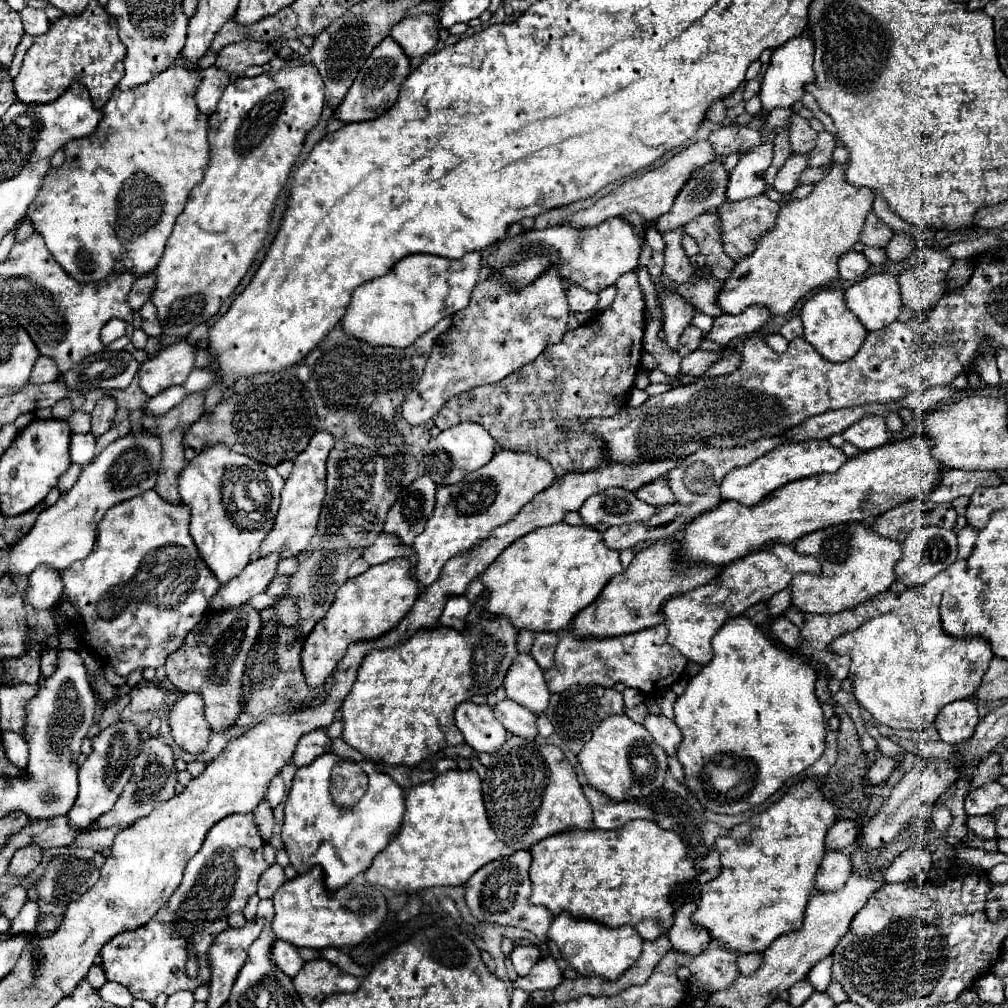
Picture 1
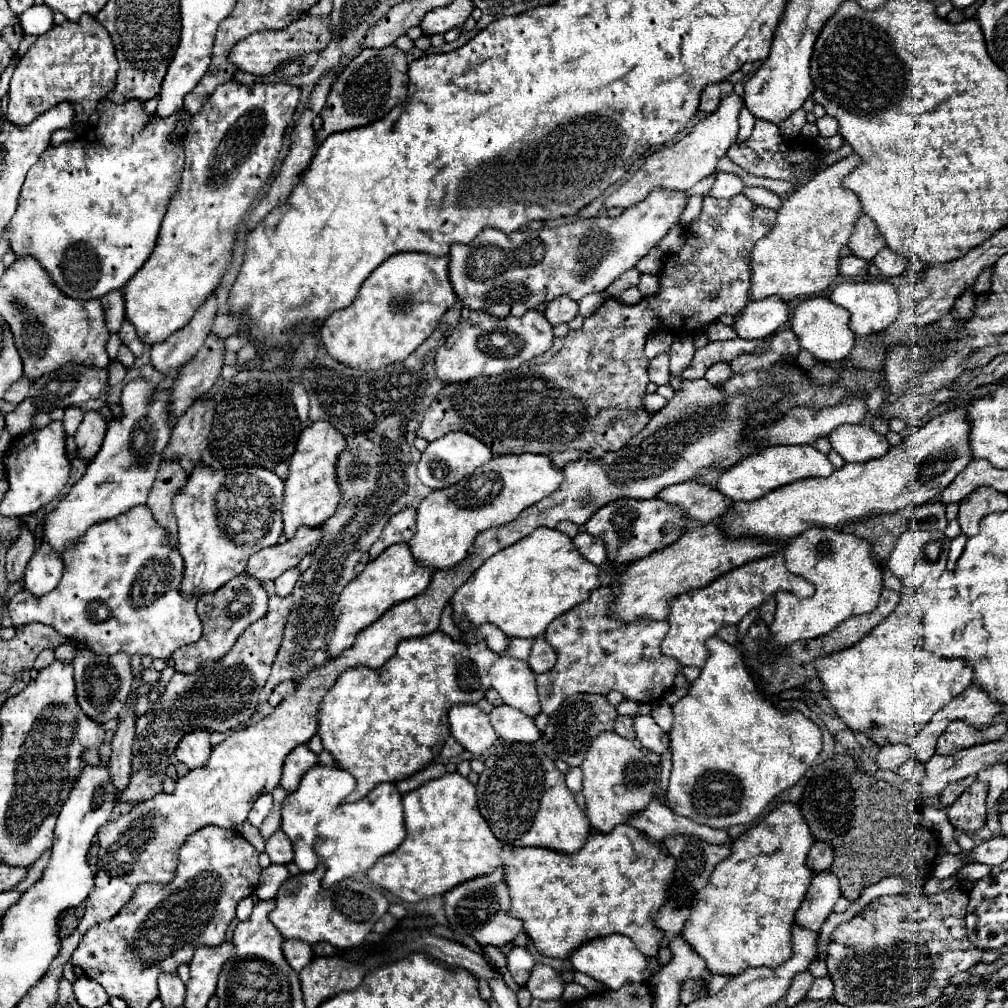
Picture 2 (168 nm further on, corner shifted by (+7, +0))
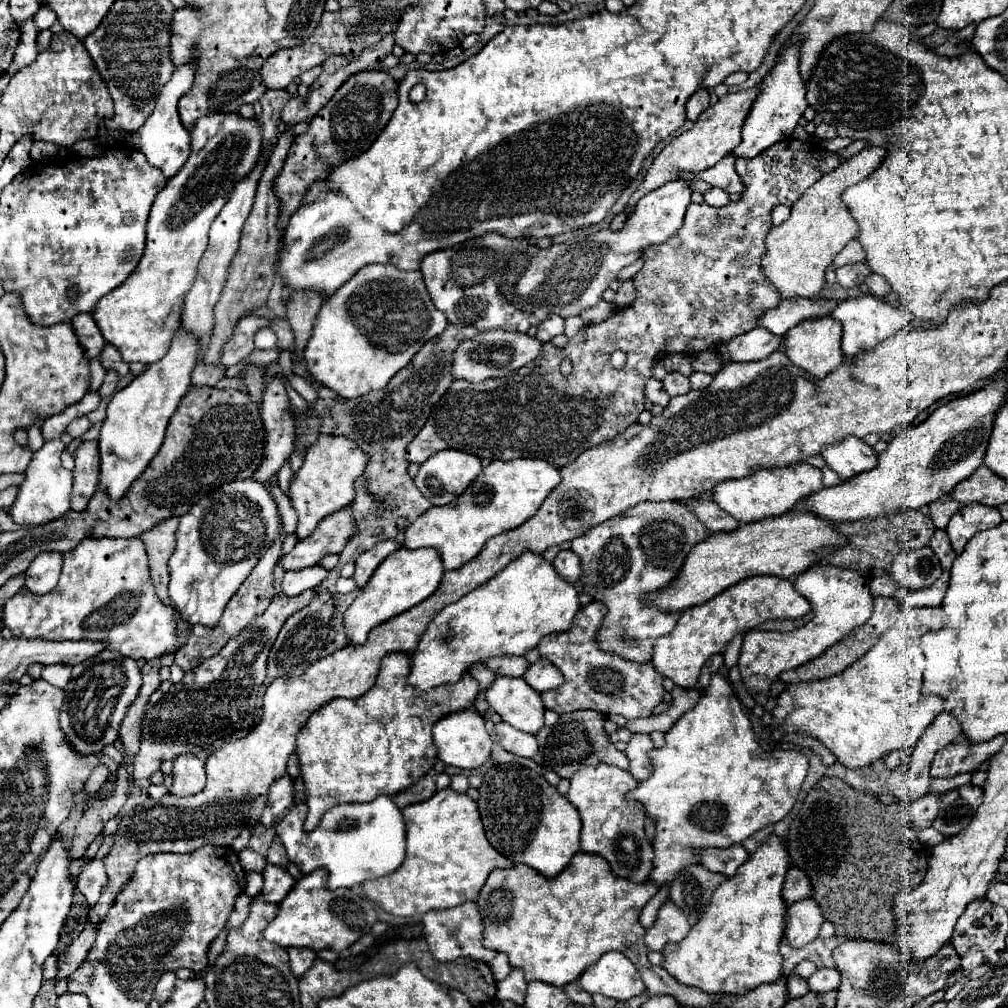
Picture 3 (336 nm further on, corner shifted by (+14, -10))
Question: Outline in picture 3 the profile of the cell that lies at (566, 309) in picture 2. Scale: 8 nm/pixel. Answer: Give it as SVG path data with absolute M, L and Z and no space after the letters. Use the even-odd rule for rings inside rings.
M549 316L539 324L535 338L539 342L551 342L559 334L563 334L563 318L561 316Z

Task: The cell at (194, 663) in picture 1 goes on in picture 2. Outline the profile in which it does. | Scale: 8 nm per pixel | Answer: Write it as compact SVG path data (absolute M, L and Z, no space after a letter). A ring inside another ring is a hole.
M246 572L242 576L232 578L228 584L224 584L224 588L212 592L212 594L204 594L198 600L198 616L202 620L202 636L198 642L188 644L184 648L178 648L172 654L172 666L176 672L182 674L194 674L198 672L204 664L212 664L212 662L220 662L222 656L226 656L234 642L238 640L238 636L256 620L260 620L266 614L268 608L268 594L262 588L262 584L258 580L254 580L252 576L248 576Z

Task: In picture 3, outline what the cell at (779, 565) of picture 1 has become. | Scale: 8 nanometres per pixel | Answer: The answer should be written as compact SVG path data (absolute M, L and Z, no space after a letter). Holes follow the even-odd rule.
M779 576L745 578L729 590L721 592L719 596L711 598L709 602L687 608L681 614L673 632L657 638L653 648L653 664L663 676L671 678L677 686L695 688L703 664L711 656L721 654L735 634L755 630L759 624L767 620L797 620L803 618L809 610L811 604L793 588L789 580L783 580Z

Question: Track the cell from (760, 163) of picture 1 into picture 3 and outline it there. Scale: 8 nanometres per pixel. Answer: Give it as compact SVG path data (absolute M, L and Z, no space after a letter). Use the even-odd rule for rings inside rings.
M711 188L711 190L705 194L705 202L707 202L709 206L719 208L719 206L725 206L725 204L729 202L729 194L727 194L725 190L721 190L721 188Z

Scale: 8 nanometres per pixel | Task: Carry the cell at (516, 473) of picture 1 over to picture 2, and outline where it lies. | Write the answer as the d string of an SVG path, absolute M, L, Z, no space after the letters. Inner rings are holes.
M506 454L474 470L458 484L432 490L418 506L416 534L408 542L414 558L434 570L454 568L470 552L478 532L514 520L524 508L550 496L562 482L562 470L552 468L550 458L542 454Z

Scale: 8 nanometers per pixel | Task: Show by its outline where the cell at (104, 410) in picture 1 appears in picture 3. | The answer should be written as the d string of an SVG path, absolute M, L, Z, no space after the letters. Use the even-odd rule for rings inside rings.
M81 442L75 452L75 470L73 470L73 498L71 508L83 512L89 498L97 490L99 480L99 446L97 442Z

